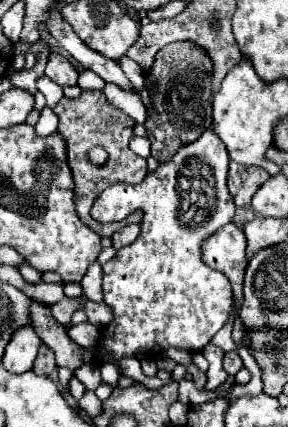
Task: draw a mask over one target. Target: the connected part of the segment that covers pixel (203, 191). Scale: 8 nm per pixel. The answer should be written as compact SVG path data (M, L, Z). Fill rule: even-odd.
M206 130L198 140L184 144L178 152L164 164L158 164L156 172L140 184L114 184L108 186L94 202L92 217L102 223L118 222L136 210L144 212L142 232L130 246L124 246L116 256L104 264L104 302L112 308L114 320L110 326L102 328L98 350L108 360L120 360L122 356L132 356L136 350L162 352L168 346L176 346L186 351L201 351L212 336L226 324L232 308L232 286L222 272L208 268L200 260L200 242L214 234L224 224L232 222L234 202L226 188L228 178L228 152L220 138Z

